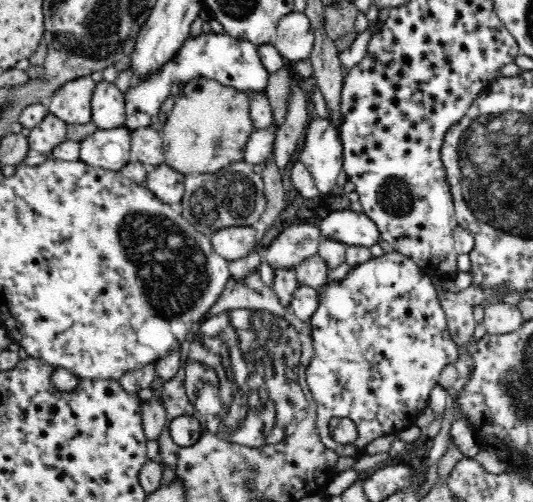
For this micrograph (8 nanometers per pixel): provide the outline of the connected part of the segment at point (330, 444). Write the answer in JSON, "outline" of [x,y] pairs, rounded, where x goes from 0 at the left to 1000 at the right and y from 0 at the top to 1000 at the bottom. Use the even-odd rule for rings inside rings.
{"outline":[[[743,498],[734,504],[720,504],[709,514],[698,512],[694,518],[681,522],[681,526],[660,532],[653,550],[642,560],[617,558],[610,570],[604,570],[604,574],[597,578],[597,588],[600,588],[600,606],[597,606],[593,622],[585,625],[578,639],[587,711],[574,739],[576,765],[597,811],[597,833],[593,833],[591,847],[597,867],[600,867],[600,878],[604,878],[615,894],[634,902],[634,908],[662,908],[664,912],[672,912],[683,900],[690,884],[704,873],[743,865],[749,857],[758,857],[767,849],[780,847],[779,841],[792,825],[792,817],[803,809],[811,773],[824,765],[824,749],[826,741],[829,741],[829,733],[841,729],[841,725],[854,725],[865,703],[856,683],[848,679],[848,671],[844,671],[837,624],[833,624],[829,608],[826,608],[822,580],[818,580],[818,568],[812,566],[811,554],[799,548],[797,542],[788,536],[788,530],[782,530],[771,514],[750,506]],[[623,833],[657,833],[657,837],[668,843],[672,869],[668,880],[664,880],[660,888],[642,890],[638,882],[623,876],[623,869],[619,869],[619,861],[615,861],[615,843]]]}

